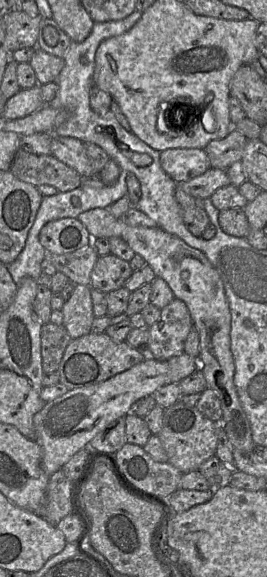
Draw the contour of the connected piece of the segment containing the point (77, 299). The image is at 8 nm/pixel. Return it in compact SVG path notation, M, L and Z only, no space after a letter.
M77 284L70 298L62 307L63 326L72 339L91 333L95 320L91 287Z

